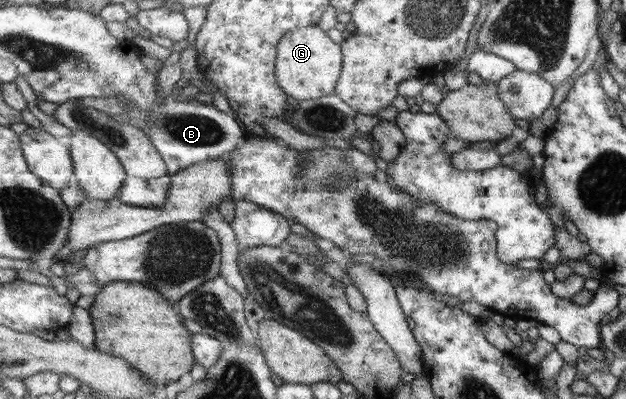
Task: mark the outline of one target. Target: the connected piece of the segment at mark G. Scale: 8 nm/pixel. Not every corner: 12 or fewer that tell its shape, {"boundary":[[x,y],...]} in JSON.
{"boundary":[[317,25],[290,31],[277,78],[303,101],[336,92],[342,45]]}

